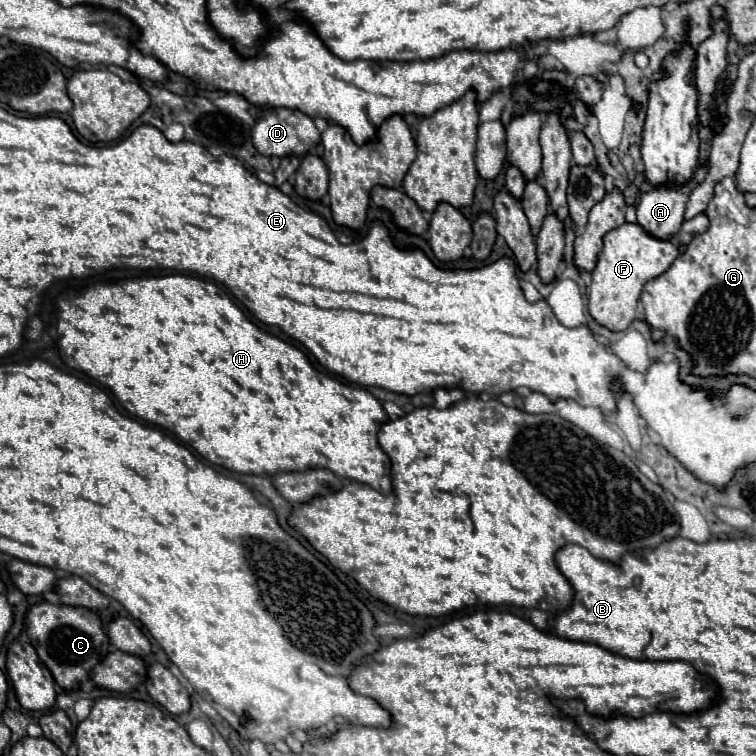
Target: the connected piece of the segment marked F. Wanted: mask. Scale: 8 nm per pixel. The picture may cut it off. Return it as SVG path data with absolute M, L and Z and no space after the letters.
M702 213L690 221L682 223L682 229L676 237L670 241L658 241L644 233L640 225L624 223L622 227L606 233L604 237L604 249L598 257L596 269L592 271L592 289L588 299L588 311L592 319L610 329L610 331L626 331L628 325L636 319L636 309L640 301L640 293L648 281L662 275L678 257L678 245L688 245L698 233L704 233L708 229L710 221Z

